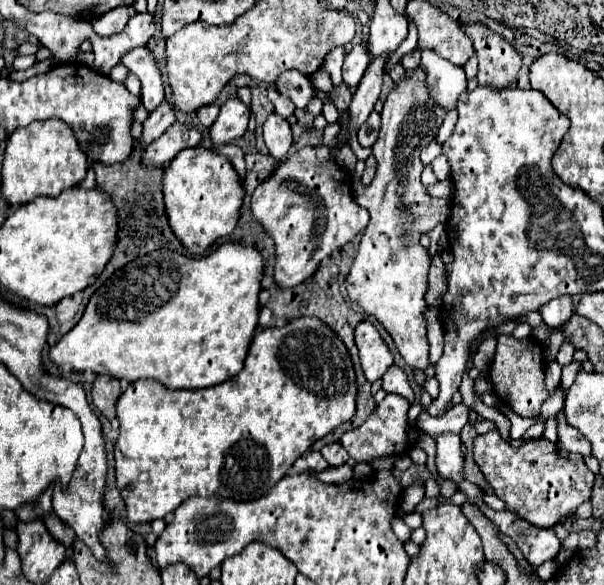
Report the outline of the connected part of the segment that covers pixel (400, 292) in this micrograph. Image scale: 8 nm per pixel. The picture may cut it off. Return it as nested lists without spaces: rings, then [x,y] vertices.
[[[419,66],[403,80],[395,82],[393,90],[385,98],[381,110],[381,132],[377,142],[371,146],[373,156],[377,158],[377,174],[373,182],[365,186],[360,179],[352,179],[352,195],[359,206],[369,210],[371,220],[363,232],[345,288],[351,300],[383,324],[399,354],[413,370],[425,370],[429,364],[423,310],[427,308],[425,292],[431,258],[419,240],[421,234],[427,234],[439,222],[447,222],[451,210],[449,200],[431,198],[421,184],[423,164],[419,160],[419,152],[437,136],[443,118],[445,110],[429,98],[425,70]]]

